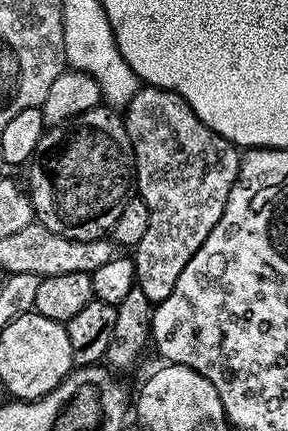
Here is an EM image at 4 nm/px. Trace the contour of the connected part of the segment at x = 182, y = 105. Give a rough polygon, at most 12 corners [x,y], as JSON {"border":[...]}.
{"border":[[172,90],[125,107],[149,228],[135,285],[158,304],[213,232],[235,143]]}

